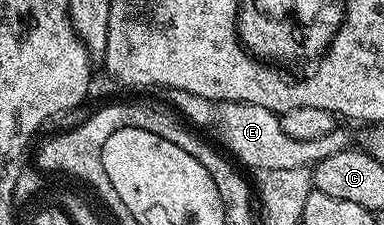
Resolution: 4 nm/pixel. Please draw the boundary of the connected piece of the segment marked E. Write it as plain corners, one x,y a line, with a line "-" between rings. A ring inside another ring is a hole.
223,100
216,108
216,124
217,127
222,127
222,136
230,147
229,155
239,165
247,164
250,168
259,168
259,173
262,174
272,170
310,168
324,158
328,158
328,154
336,154
351,147
352,140
342,126
335,126
332,134
327,134
316,142
299,142
297,138
288,138
288,134
284,134
284,128
280,126
278,118
279,113
264,110
264,106
256,106
248,102

